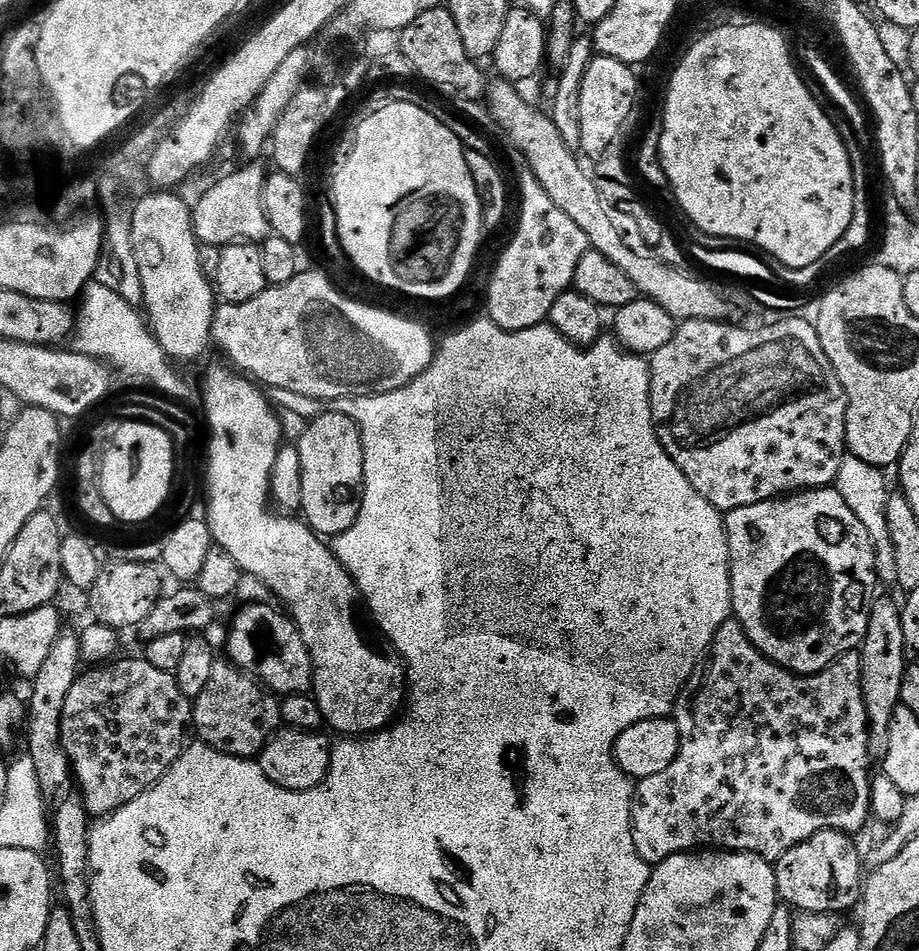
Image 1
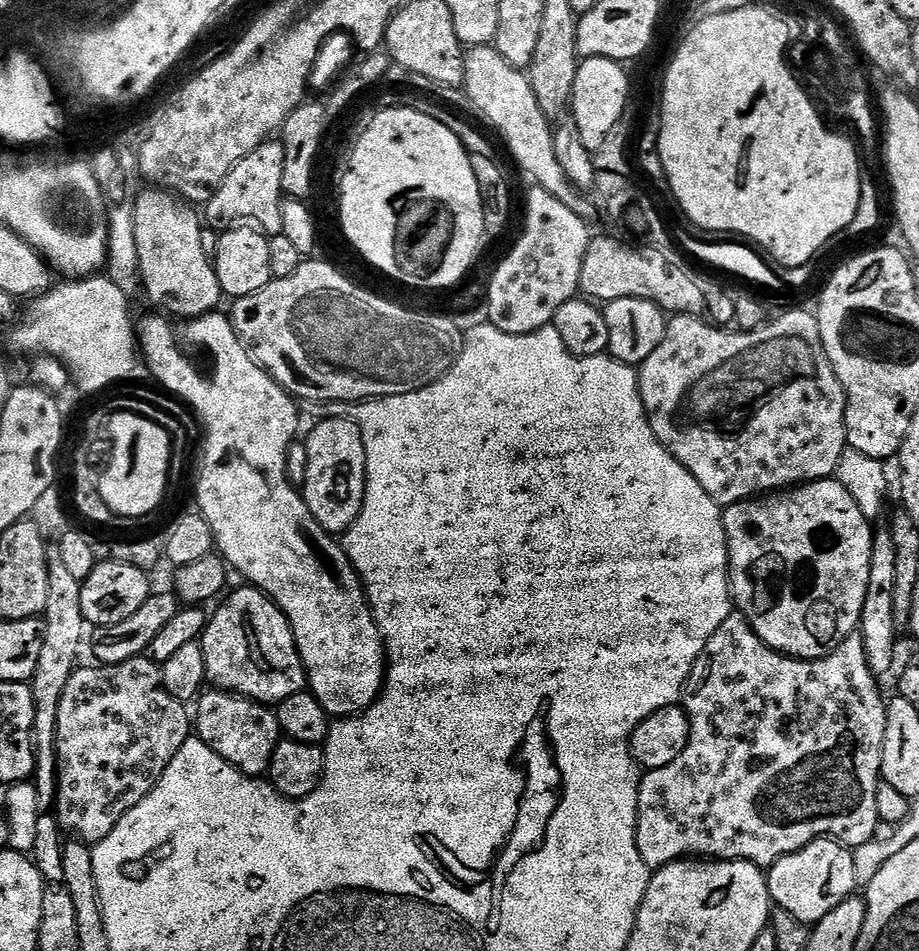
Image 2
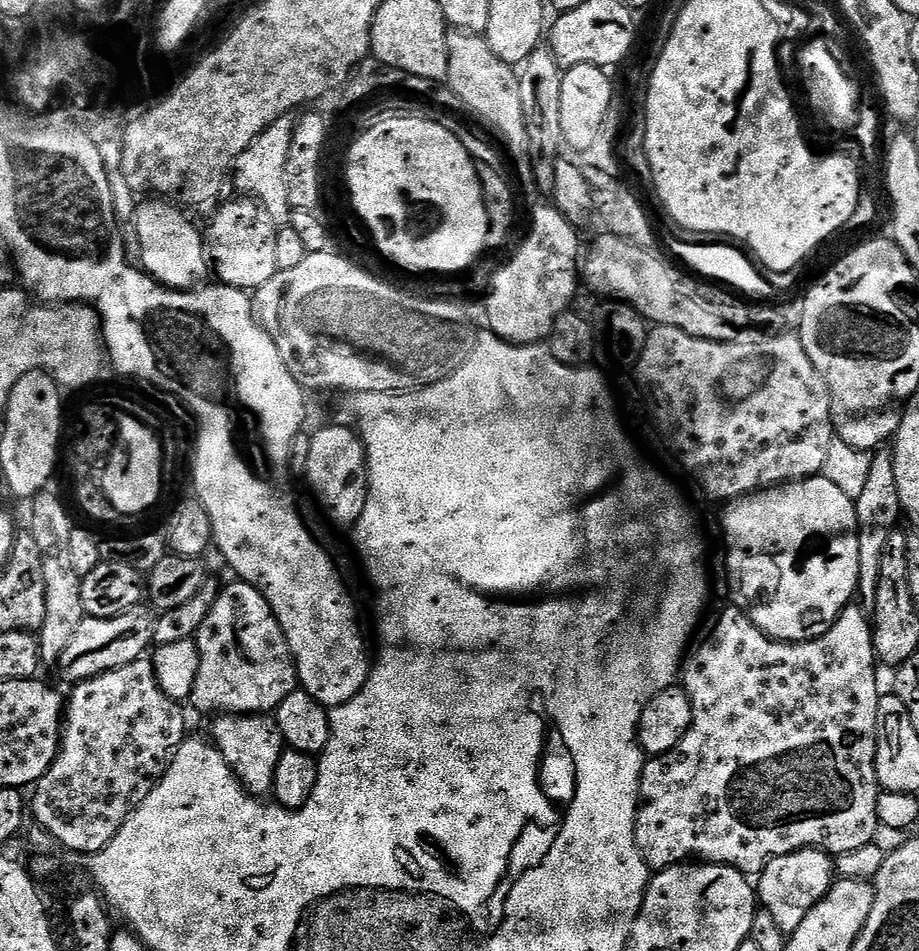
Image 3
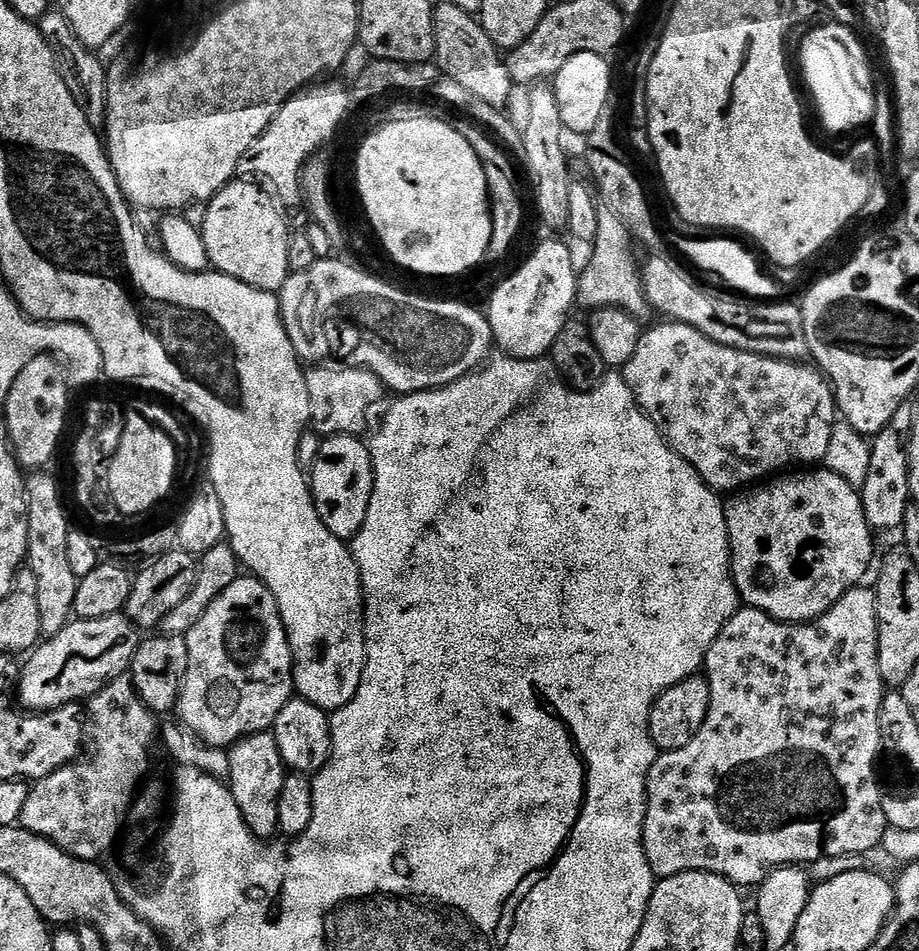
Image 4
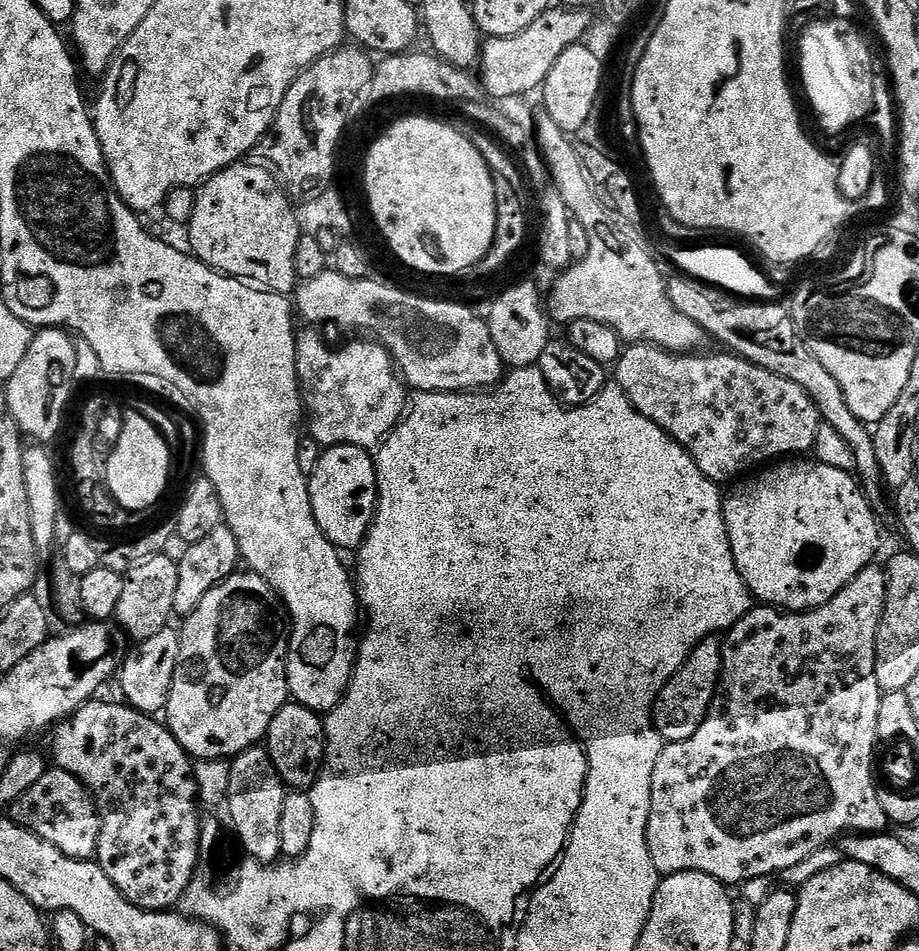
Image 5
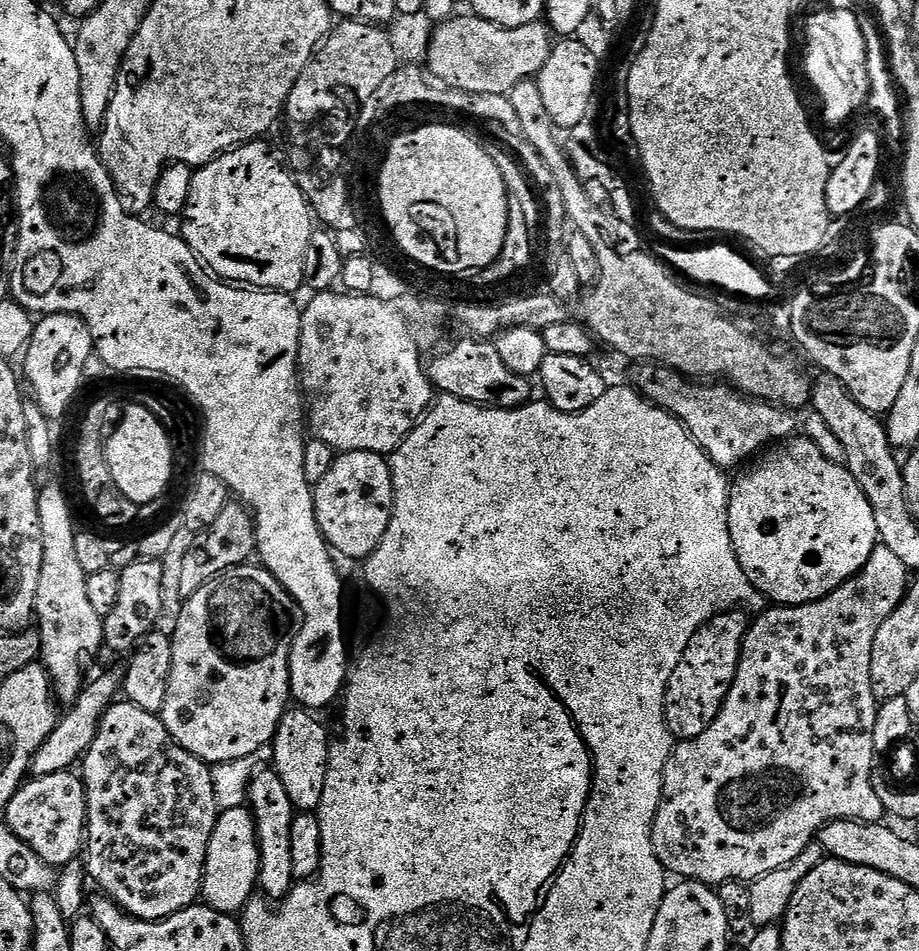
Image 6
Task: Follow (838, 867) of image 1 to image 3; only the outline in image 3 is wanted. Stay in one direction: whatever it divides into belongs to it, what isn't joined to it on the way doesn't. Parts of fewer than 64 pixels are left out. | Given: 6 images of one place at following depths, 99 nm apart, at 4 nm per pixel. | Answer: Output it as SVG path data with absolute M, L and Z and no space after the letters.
M803 848L768 861L758 877L758 900L763 911L768 912L774 922L778 922L781 930L791 934L798 930L798 926L802 926L802 918L806 918L816 903L824 899L833 883L833 857L827 852L821 852L819 848Z

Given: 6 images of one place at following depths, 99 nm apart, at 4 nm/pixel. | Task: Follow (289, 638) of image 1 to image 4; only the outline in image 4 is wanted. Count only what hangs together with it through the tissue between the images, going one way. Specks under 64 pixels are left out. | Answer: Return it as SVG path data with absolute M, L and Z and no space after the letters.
M251 574L241 575L233 584L226 586L226 590L222 590L222 594L218 598L214 598L214 602L206 610L206 614L202 614L202 618L198 618L195 626L186 633L184 641L188 651L188 665L184 667L184 680L180 684L179 723L191 731L201 744L207 745L209 748L225 750L237 744L238 741L245 740L247 736L269 731L278 718L282 706L286 706L286 702L293 699L294 685L292 683L292 651L290 650L290 642L284 629L284 623L280 617L280 607L274 598L274 594L270 594L270 590L264 583Z

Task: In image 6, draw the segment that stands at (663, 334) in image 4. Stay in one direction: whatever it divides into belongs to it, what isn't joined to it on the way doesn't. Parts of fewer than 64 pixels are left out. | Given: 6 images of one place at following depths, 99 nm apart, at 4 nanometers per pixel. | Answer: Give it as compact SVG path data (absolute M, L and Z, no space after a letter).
M636 362L631 367L631 383L636 391L651 404L678 418L694 442L698 442L701 450L722 469L731 470L735 464L751 461L769 446L789 439L797 431L798 420L792 417L795 415L789 409L766 400L753 400L723 382L690 382L689 377L680 372L652 362Z

